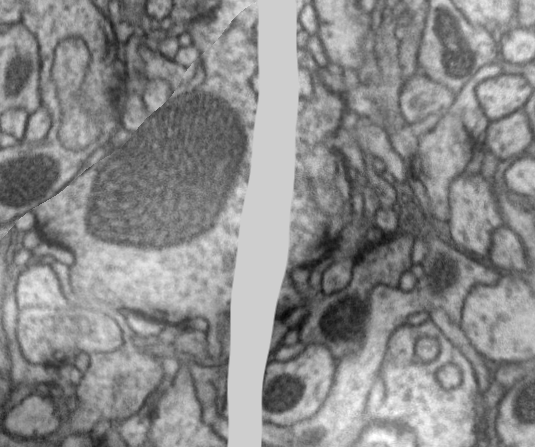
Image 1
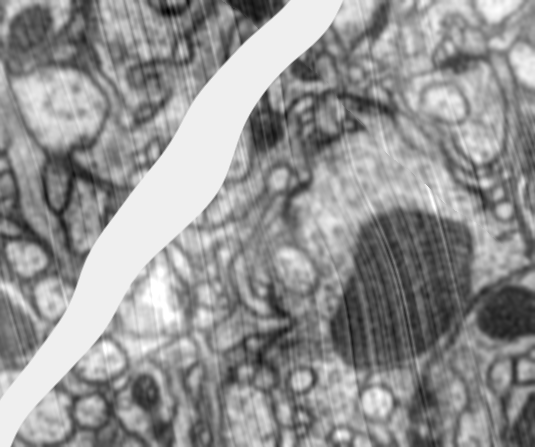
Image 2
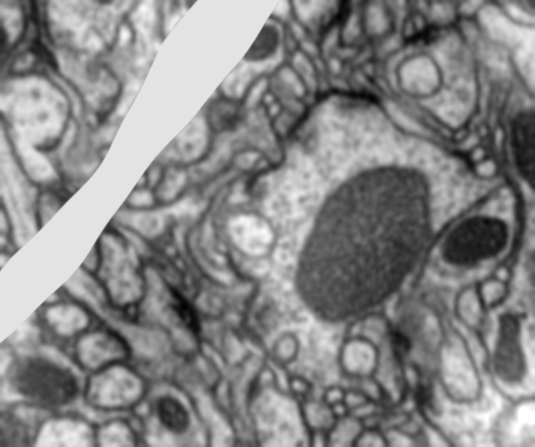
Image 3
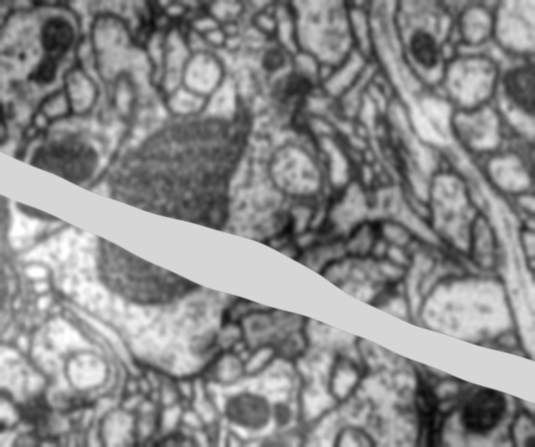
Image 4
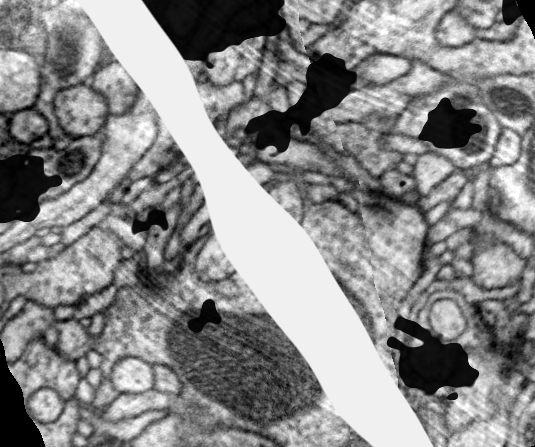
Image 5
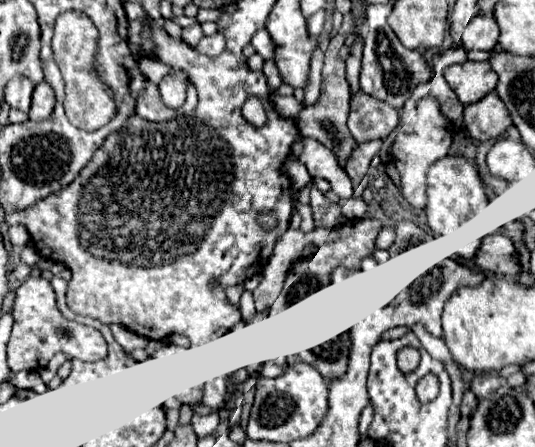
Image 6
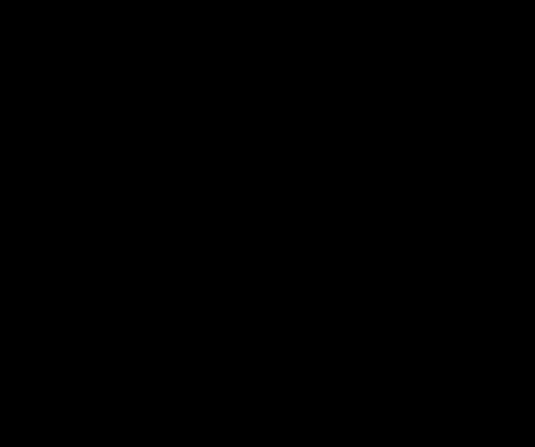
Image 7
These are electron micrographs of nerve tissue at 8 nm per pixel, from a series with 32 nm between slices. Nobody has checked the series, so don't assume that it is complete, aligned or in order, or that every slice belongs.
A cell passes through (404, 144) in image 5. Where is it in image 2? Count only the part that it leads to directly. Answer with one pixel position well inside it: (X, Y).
(304, 102)

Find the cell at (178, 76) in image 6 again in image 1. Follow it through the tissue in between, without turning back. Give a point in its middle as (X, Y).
(156, 98)

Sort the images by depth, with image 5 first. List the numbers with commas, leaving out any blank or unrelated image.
5, 4, 3, 2, 1, 6

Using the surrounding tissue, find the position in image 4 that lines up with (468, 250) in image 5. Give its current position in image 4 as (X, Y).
(142, 410)

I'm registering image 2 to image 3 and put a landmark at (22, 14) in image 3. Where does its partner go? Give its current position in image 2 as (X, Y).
(71, 6)

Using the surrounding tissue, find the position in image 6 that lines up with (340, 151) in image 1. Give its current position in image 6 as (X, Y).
(287, 175)

